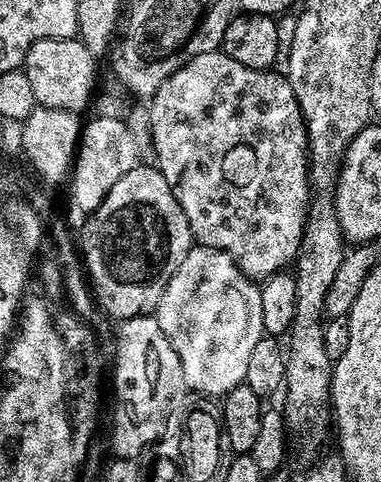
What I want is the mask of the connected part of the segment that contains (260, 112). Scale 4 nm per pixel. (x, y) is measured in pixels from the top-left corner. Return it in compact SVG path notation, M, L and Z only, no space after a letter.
M207 51L188 59L175 73L171 73L159 85L159 89L151 97L153 104L148 104L149 129L151 132L151 148L157 154L155 166L167 177L167 185L171 185L171 193L175 193L175 201L187 213L187 225L191 225L194 240L202 247L210 247L216 251L227 253L237 263L237 268L254 281L264 281L277 272L286 270L296 260L301 250L301 238L305 232L305 221L309 218L311 204L311 182L309 177L309 134L305 131L305 118L293 86L288 78L276 70L260 71L247 69L247 65L239 65L224 51Z

